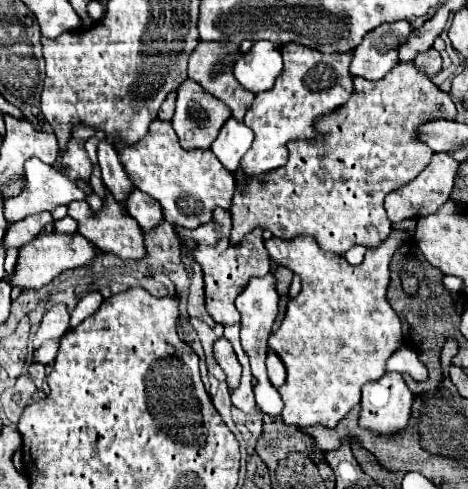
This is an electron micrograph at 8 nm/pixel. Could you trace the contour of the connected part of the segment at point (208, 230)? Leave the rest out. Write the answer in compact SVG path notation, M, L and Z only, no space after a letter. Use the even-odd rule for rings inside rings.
M217 208L215 210L215 218L209 224L203 224L195 230L185 230L185 228L177 228L177 234L181 240L193 238L197 242L197 250L193 254L195 262L201 264L203 274L205 274L205 296L207 296L207 310L213 316L213 320L221 326L231 326L231 324L239 324L239 314L235 308L235 298L237 294L249 284L249 278L253 276L265 276L271 272L271 260L269 260L269 252L263 246L261 240L261 228L249 232L237 246L229 244L229 212Z

